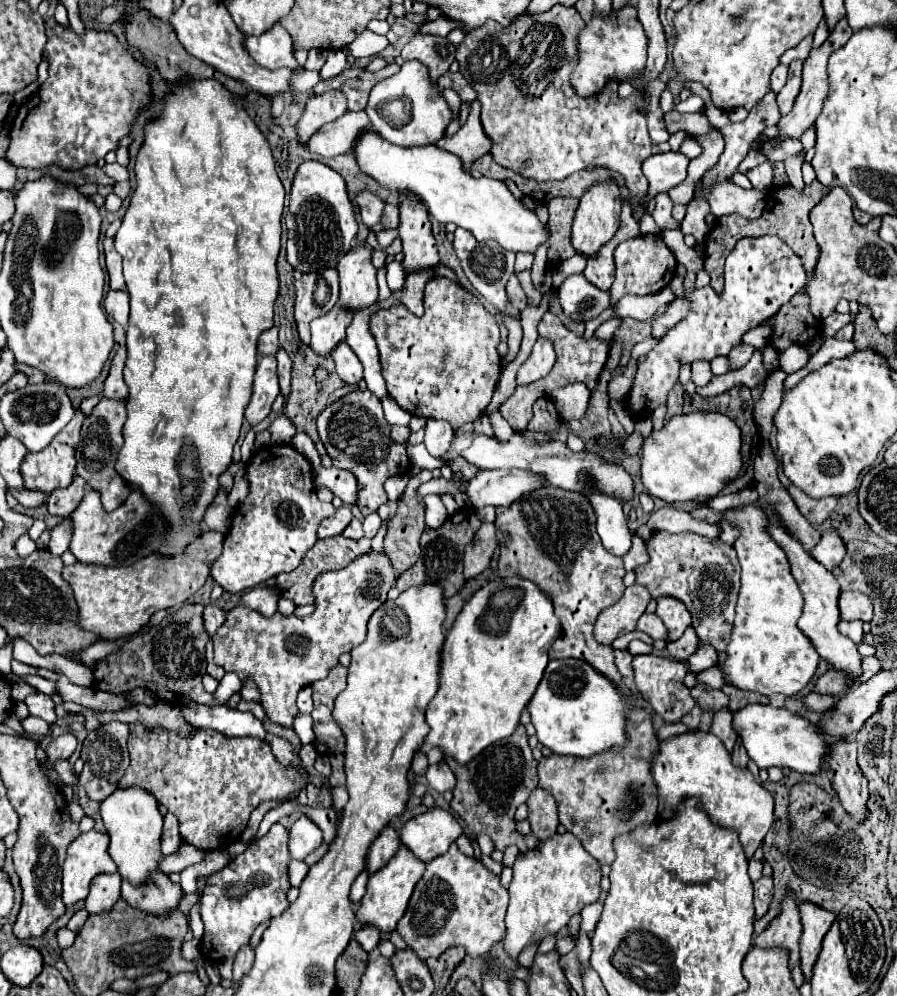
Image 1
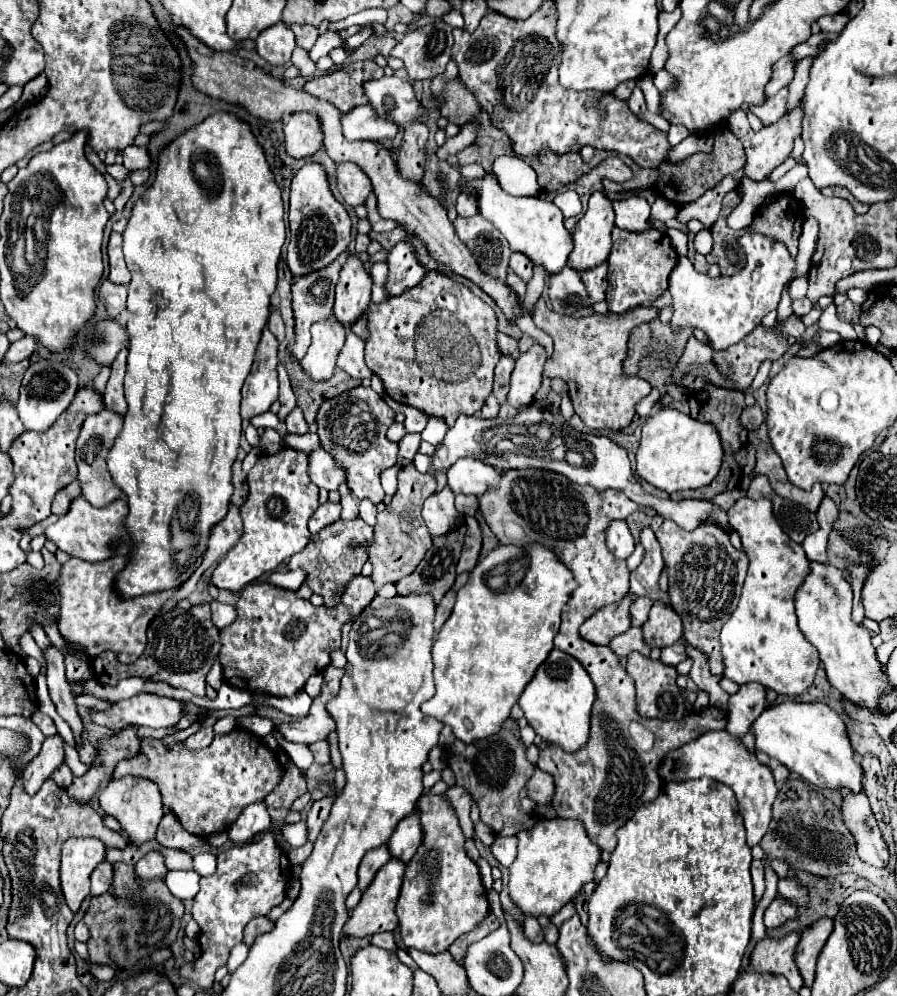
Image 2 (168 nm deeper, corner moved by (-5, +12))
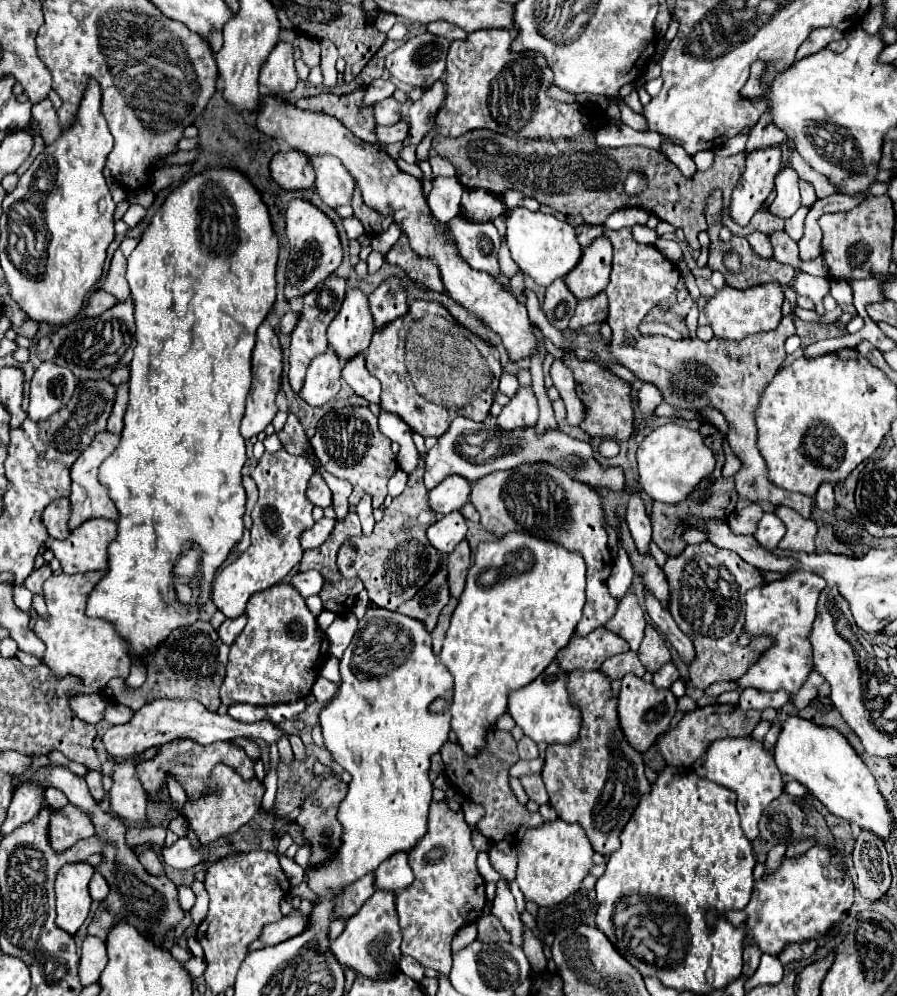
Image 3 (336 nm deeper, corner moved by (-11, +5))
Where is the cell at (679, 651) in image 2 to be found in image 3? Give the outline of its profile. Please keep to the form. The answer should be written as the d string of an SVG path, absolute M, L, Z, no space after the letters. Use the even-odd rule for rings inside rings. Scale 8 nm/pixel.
M669 661L667 665L663 665L663 667L655 673L653 683L655 683L655 687L659 685L659 687L663 687L663 689L669 689L679 677L681 677L681 673L679 673L677 665L675 665L673 661Z

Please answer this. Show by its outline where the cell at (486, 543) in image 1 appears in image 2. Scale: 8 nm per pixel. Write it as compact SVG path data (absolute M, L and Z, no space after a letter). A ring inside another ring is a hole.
M465 518L465 542L463 542L463 550L461 550L461 558L457 562L457 574L463 572L471 572L473 564L477 564L479 558L479 550L481 550L481 530L475 518Z

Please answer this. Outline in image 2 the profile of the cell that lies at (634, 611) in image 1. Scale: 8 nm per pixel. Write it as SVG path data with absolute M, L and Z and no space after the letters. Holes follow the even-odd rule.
M629 594L625 600L597 610L589 620L583 622L583 626L579 628L579 636L591 644L607 646L615 636L629 630L629 604L633 600L635 596Z

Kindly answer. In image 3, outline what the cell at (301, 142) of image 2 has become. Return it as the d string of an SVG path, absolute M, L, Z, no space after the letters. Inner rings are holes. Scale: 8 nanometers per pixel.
M285 151L277 153L271 161L273 179L285 189L307 189L315 181L315 171L311 171L311 163L307 163L309 155L303 151Z

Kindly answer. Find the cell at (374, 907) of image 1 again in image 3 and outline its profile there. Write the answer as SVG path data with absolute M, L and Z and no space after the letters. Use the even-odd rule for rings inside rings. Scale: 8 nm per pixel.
M375 891L371 899L347 919L345 931L331 943L333 955L341 965L353 967L359 975L371 979L387 979L397 971L397 963L401 957L401 929L395 915L395 893L393 891Z

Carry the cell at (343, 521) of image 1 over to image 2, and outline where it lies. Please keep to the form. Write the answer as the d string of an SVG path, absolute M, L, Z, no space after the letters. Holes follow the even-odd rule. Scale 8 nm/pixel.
M333 502L321 504L309 520L309 532L317 534L321 528L325 528L325 526L333 524L335 520L339 520L339 514L341 514L341 504L333 504Z

